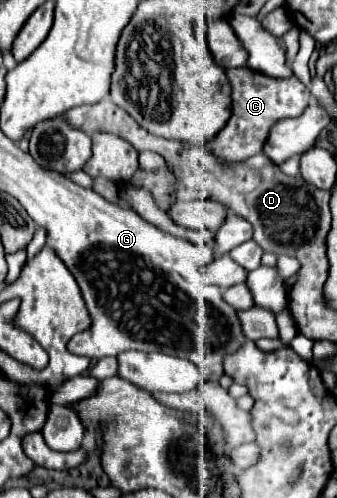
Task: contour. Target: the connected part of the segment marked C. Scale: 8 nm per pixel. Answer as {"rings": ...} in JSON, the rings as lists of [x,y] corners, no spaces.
{"rings":[[[227,68],[225,72],[233,90],[231,118],[227,126],[207,144],[207,148],[223,160],[239,162],[243,158],[249,158],[261,152],[267,140],[267,132],[277,120],[299,116],[307,108],[311,92],[297,76],[279,80],[279,78],[267,78],[263,74],[255,74],[249,68]]]}

